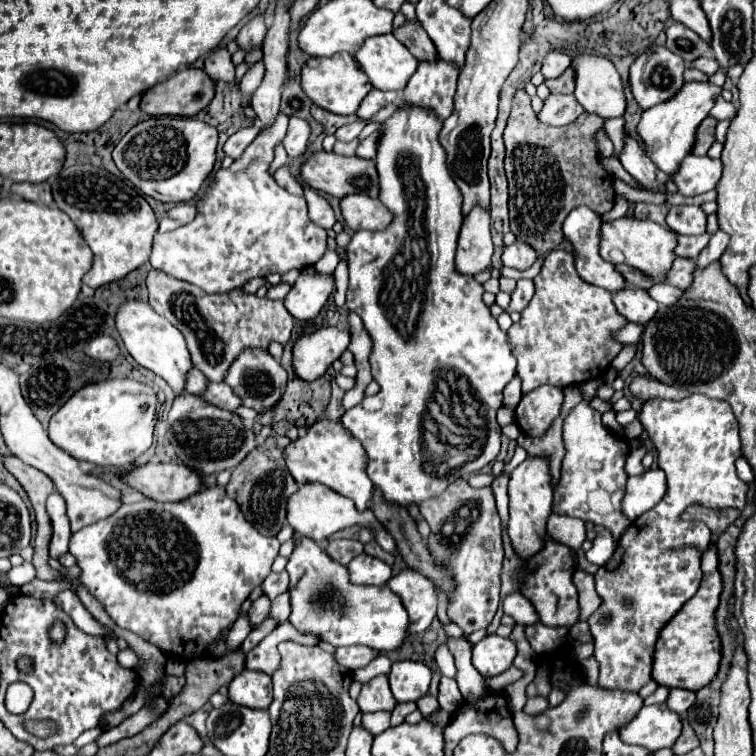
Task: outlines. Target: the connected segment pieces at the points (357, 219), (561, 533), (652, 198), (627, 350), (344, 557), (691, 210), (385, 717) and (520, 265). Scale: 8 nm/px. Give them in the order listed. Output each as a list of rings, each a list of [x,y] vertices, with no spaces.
[[[349,194],[339,200],[341,216],[349,230],[381,230],[389,224],[393,214],[375,198],[365,194]]]
[[[553,514],[549,518],[549,534],[553,534],[557,540],[565,542],[573,550],[581,550],[581,544],[587,540],[585,522],[583,520],[571,520],[567,516]]]
[[[614,179],[612,184],[613,190],[616,196],[621,196],[632,203],[646,202],[654,204],[662,204],[666,202],[667,195],[663,194],[651,194],[645,190],[636,190],[630,187],[628,184],[620,179]]]
[[[625,346],[625,348],[619,352],[619,356],[613,360],[611,368],[621,372],[621,370],[623,370],[623,368],[625,368],[625,366],[627,366],[631,360],[633,360],[633,356],[635,356],[635,350],[637,350],[635,346]]]
[[[345,538],[327,540],[325,552],[327,552],[335,562],[347,566],[357,554],[363,552],[363,544],[361,544],[359,540],[345,540]]]
[[[673,206],[667,214],[667,226],[679,236],[699,236],[705,232],[705,212],[699,206]]]
[[[375,712],[375,714],[365,714],[363,716],[363,728],[367,732],[371,732],[373,736],[387,730],[389,728],[389,716],[387,712]]]
[[[519,240],[507,246],[503,252],[503,264],[515,270],[527,270],[533,266],[535,260],[537,260],[537,252],[527,244],[521,244]]]

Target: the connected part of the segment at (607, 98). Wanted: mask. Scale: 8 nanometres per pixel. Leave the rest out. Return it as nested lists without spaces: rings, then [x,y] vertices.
[[[577,56],[571,64],[577,72],[575,98],[587,112],[603,120],[621,118],[627,110],[623,82],[613,62],[601,56]]]

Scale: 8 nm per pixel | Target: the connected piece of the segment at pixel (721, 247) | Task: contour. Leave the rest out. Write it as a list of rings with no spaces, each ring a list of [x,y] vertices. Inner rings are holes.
[[[717,230],[717,232],[711,236],[709,244],[701,250],[701,254],[699,254],[699,258],[697,258],[697,266],[699,266],[699,268],[707,268],[709,264],[721,260],[721,256],[723,256],[723,252],[725,252],[725,248],[727,248],[727,242],[729,242],[729,236],[725,236],[721,230]]]

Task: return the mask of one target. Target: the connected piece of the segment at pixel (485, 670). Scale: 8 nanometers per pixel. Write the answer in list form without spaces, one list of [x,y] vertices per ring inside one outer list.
[[[485,636],[479,644],[473,646],[473,666],[483,676],[497,676],[507,670],[515,658],[517,650],[509,638],[501,636]]]

